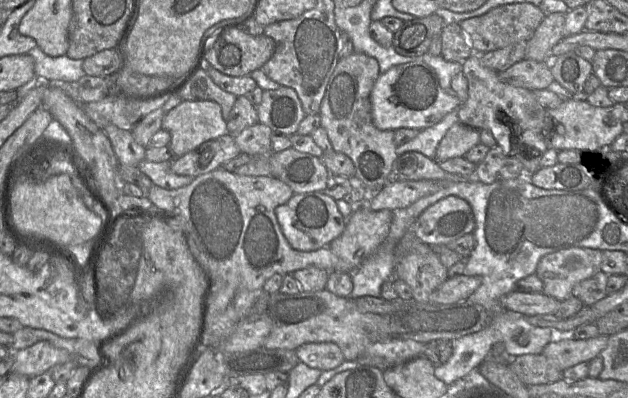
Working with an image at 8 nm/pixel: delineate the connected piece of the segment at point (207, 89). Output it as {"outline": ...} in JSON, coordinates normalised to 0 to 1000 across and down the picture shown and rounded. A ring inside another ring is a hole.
{"outline":[[[318,173],[283,234],[293,251],[338,251],[354,274],[354,294],[365,299],[377,241],[352,224],[341,209],[328,176]]]}

